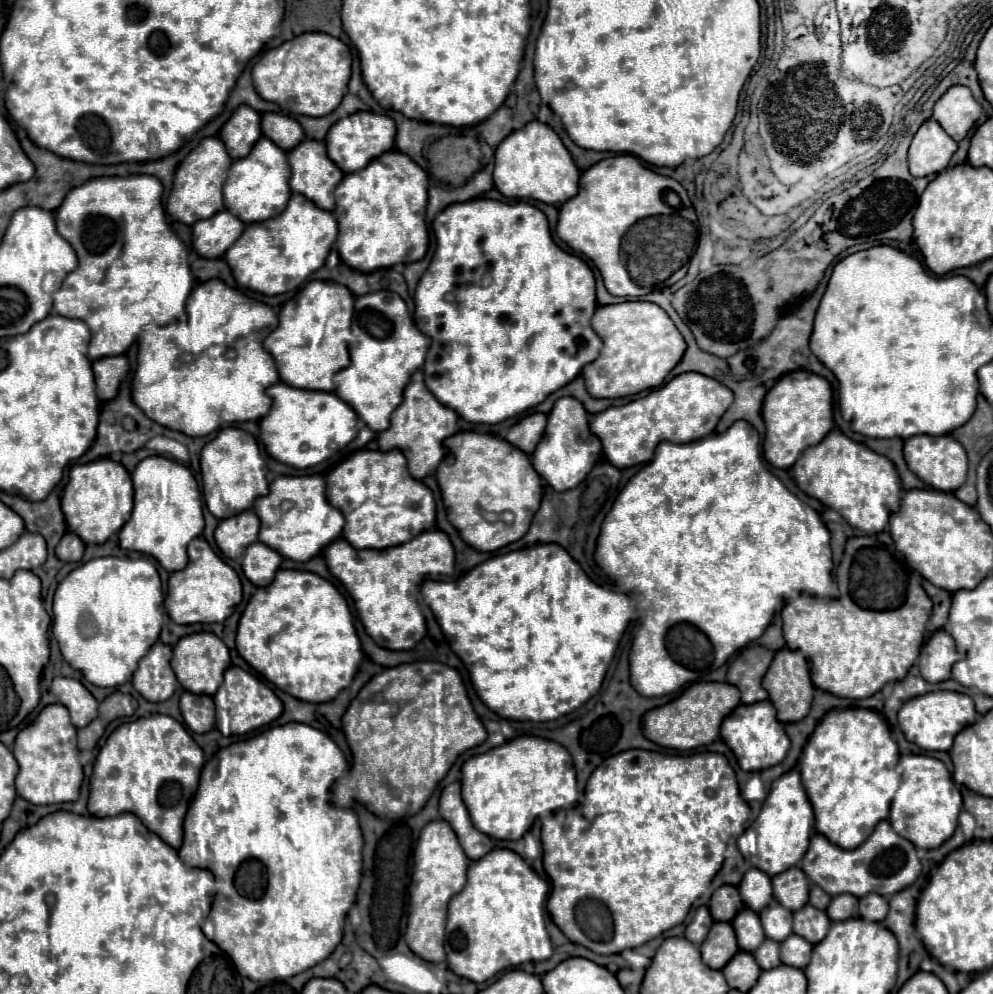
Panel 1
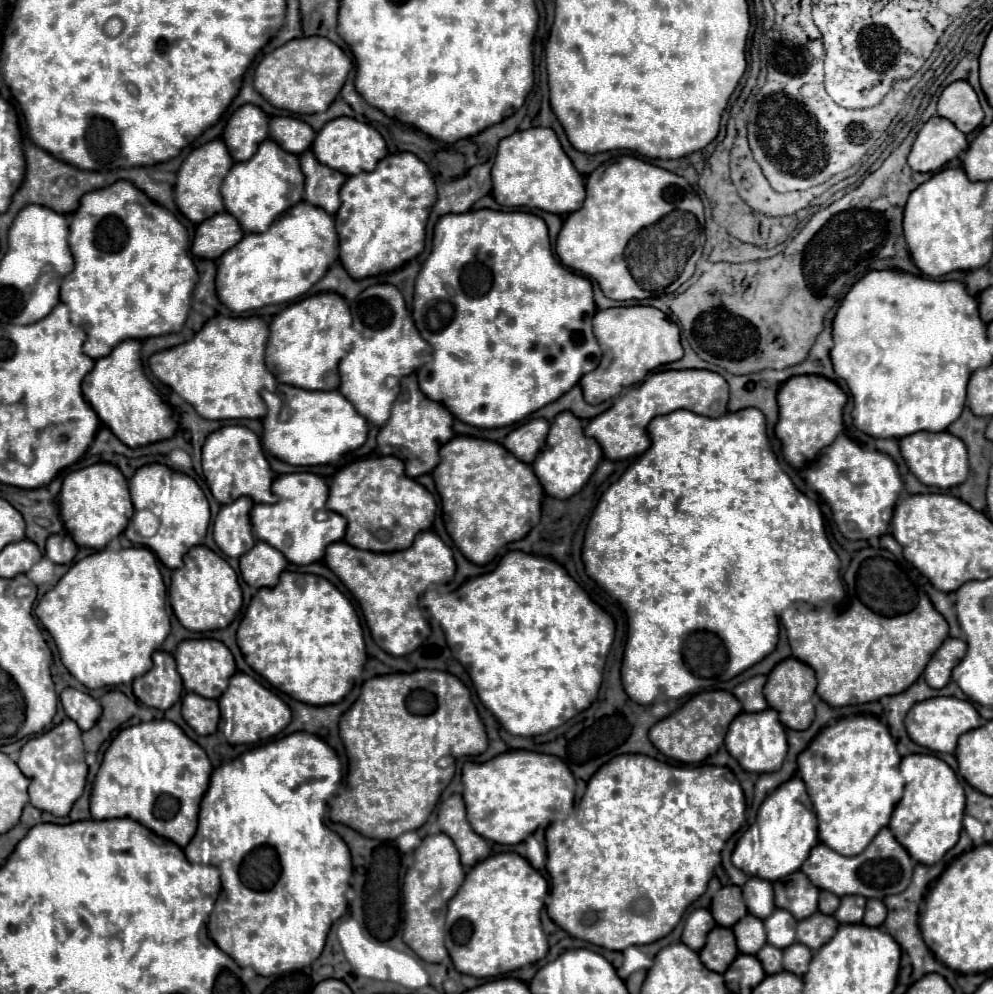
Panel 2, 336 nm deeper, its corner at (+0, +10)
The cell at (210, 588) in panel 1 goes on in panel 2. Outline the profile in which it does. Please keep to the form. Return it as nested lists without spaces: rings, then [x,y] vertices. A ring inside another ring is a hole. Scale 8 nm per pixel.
[[[207,546],[191,548],[183,562],[185,564],[173,572],[169,586],[169,600],[177,620],[195,632],[227,628],[243,604],[235,570]]]

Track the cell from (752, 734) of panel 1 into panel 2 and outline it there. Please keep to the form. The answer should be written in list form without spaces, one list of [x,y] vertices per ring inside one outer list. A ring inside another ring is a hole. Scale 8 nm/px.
[[[767,708],[763,712],[741,712],[735,716],[731,722],[727,736],[725,736],[725,746],[733,758],[741,764],[743,770],[747,772],[775,772],[781,768],[781,762],[787,754],[787,734],[785,726],[779,722],[777,712],[773,708]]]

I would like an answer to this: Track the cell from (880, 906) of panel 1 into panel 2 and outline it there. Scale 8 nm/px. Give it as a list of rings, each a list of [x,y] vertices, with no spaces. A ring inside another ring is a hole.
[[[867,900],[867,908],[865,908],[865,918],[863,924],[867,926],[881,926],[887,918],[887,908],[883,904],[883,900]]]

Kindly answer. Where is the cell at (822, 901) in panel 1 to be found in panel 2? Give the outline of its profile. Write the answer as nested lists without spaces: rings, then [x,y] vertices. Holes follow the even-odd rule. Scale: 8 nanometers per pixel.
[[[827,890],[819,892],[819,912],[833,914],[837,906],[839,906],[839,896],[835,896],[833,892],[827,892]]]

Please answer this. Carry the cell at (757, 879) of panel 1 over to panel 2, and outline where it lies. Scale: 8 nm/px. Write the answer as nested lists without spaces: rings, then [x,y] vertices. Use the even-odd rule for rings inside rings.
[[[751,876],[743,886],[743,898],[745,898],[745,904],[747,904],[749,912],[753,916],[759,916],[761,920],[767,918],[775,910],[773,884],[763,880],[763,878]]]

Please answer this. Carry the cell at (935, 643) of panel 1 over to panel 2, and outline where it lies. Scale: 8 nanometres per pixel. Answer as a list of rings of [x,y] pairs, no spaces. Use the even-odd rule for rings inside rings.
[[[947,638],[931,656],[923,678],[927,680],[927,684],[931,688],[943,688],[949,678],[951,678],[951,670],[955,668],[955,664],[959,664],[959,660],[963,658],[963,652],[967,650],[965,640],[961,638]]]

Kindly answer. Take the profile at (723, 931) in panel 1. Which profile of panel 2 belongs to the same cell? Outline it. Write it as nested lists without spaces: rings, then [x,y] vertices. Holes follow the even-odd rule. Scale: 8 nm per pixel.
[[[715,926],[709,932],[707,944],[703,946],[703,950],[699,954],[701,954],[701,960],[707,968],[723,974],[727,970],[727,964],[731,964],[731,960],[735,960],[735,956],[739,954],[733,930]]]

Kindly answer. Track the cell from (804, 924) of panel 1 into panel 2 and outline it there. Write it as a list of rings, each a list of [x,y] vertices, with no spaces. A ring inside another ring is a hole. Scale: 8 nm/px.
[[[815,912],[815,916],[809,916],[807,920],[799,920],[797,942],[807,944],[811,950],[819,950],[823,944],[827,944],[827,940],[835,936],[837,926],[839,922],[833,916]]]

